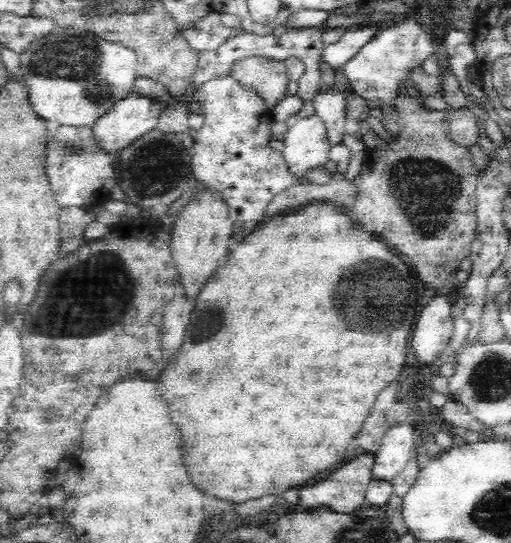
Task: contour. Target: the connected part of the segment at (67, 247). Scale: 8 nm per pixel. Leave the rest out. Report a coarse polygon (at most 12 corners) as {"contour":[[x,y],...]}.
{"contour":[[62,209],[59,229],[60,255],[86,243],[86,226],[95,211]]}

